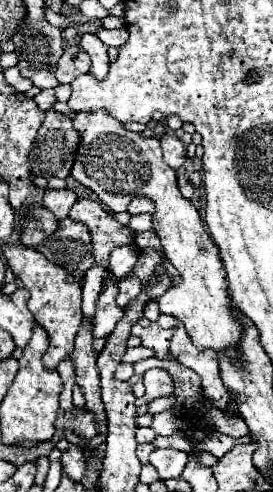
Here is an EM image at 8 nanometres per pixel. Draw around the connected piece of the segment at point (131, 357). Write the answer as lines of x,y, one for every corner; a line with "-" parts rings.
143,346
128,348
123,354
123,360
121,362
137,362
137,360
143,360
143,358
149,358
149,356
154,356
154,352
151,349
145,348

